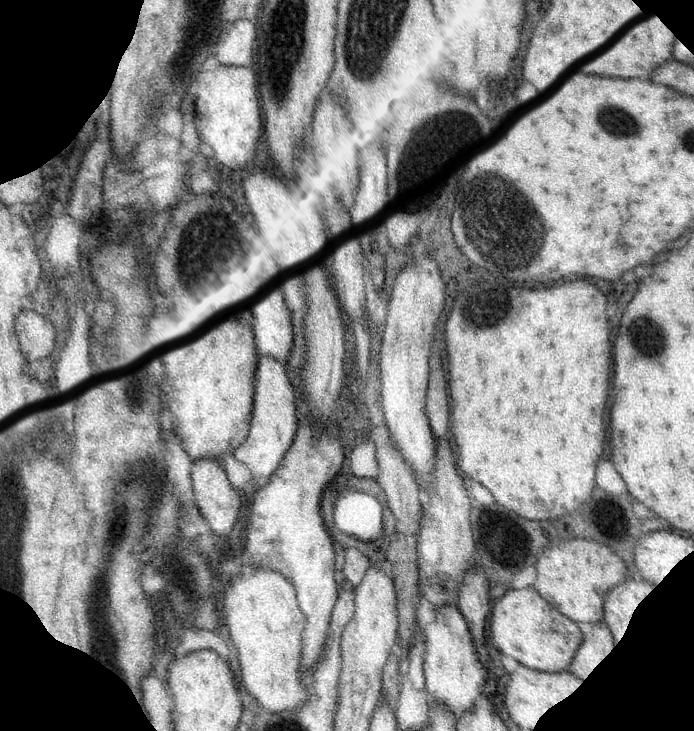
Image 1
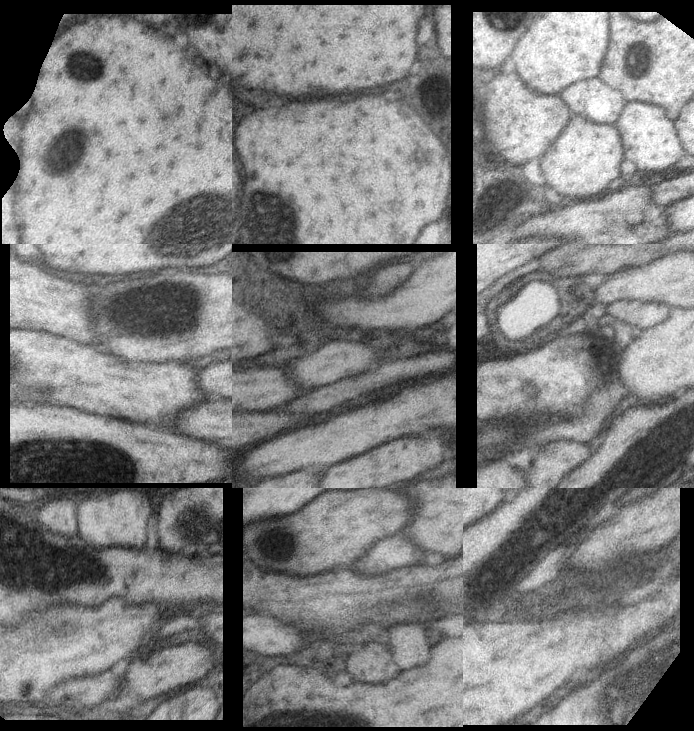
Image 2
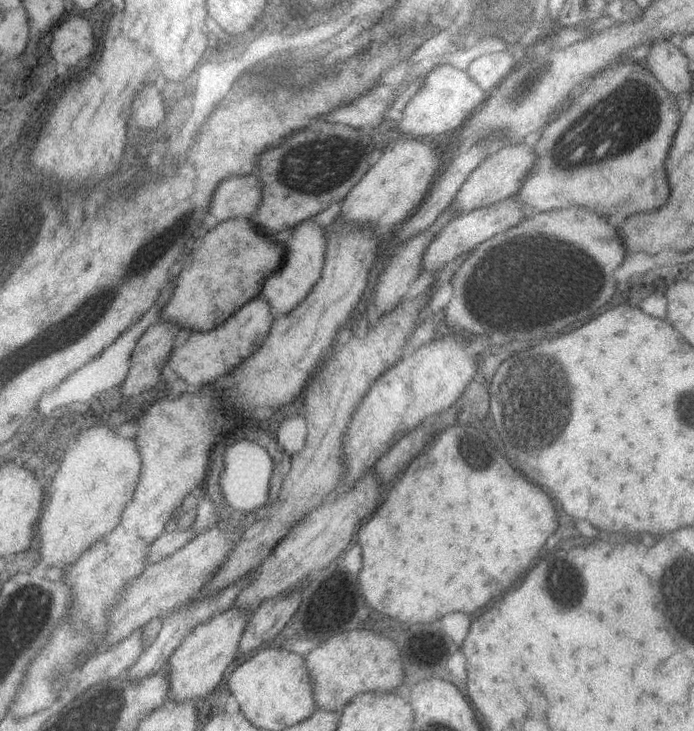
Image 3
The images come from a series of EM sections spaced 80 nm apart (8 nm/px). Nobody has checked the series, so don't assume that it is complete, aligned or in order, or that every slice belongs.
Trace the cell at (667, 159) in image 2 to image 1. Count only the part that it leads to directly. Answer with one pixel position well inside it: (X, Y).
(537, 700)

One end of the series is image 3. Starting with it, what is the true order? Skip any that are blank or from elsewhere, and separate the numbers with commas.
3, 1, 2

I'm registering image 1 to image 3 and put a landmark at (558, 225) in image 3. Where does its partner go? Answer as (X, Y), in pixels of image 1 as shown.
(410, 107)

